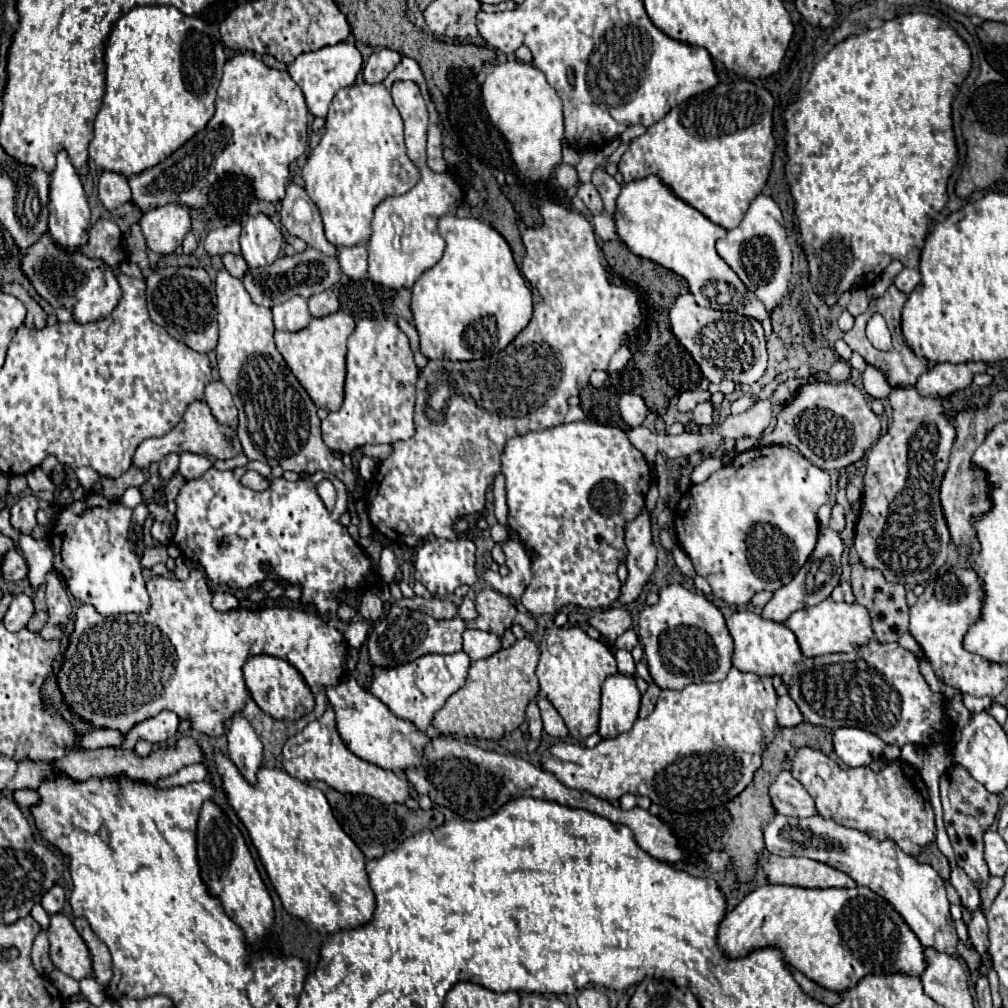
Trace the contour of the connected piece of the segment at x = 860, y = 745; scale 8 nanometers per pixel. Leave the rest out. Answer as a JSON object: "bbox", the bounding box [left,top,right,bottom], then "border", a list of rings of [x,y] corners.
{"bbox":[834,728,884,766],"border":[[[838,728],[834,732],[834,752],[846,766],[868,766],[876,756],[882,754],[884,742],[872,732],[860,728]]]}

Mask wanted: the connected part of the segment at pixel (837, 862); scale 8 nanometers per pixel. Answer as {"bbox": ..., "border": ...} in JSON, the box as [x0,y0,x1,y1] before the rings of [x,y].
{"bbox":[764,814,958,956],"border":[[[776,814],[774,820],[764,828],[764,842],[770,854],[806,856],[848,874],[858,886],[868,886],[872,892],[888,900],[924,946],[936,948],[938,952],[946,952],[950,956],[958,956],[958,936],[954,930],[954,920],[950,916],[950,902],[946,898],[944,880],[932,866],[920,864],[916,858],[900,852],[892,840],[878,842],[864,836],[862,832],[844,828],[820,816],[790,818]]]}

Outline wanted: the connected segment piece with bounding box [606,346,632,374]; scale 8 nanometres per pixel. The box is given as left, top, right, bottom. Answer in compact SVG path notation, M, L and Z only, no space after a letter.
M622 346L622 348L612 356L612 360L610 360L610 364L608 364L608 370L606 370L606 372L608 372L608 374L612 374L612 372L622 370L630 358L632 358L630 350L628 350L626 346Z

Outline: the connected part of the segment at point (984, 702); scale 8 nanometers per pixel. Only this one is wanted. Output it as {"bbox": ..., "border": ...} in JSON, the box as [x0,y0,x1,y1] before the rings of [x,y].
{"bbox":[960,694,992,712],"border":[[[960,694],[960,696],[962,696],[964,706],[966,706],[970,712],[982,712],[986,706],[992,704],[992,698],[974,698],[974,696],[968,696],[968,694]]]}

